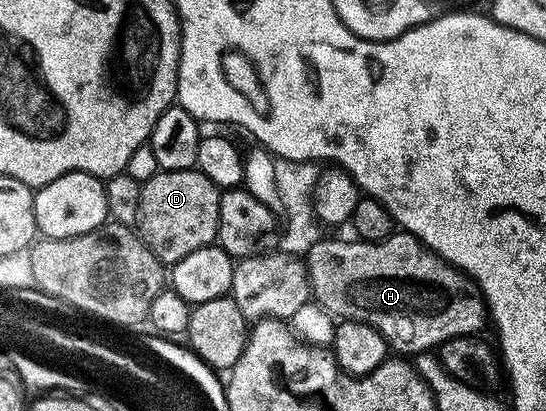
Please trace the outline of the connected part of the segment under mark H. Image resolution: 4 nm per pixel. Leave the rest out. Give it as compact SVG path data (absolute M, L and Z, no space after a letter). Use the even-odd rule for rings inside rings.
M395 232L382 242L360 240L353 244L341 243L334 236L325 236L304 255L303 270L307 275L307 286L313 289L313 302L334 319L362 322L377 330L401 356L424 354L452 338L480 335L485 322L487 326L485 298L476 282L450 262L444 262L434 250L428 250L414 234Z

